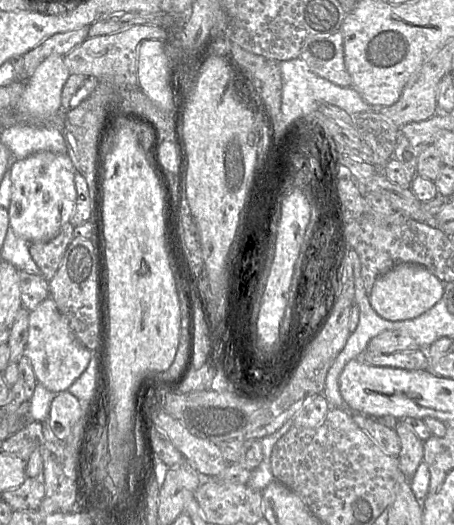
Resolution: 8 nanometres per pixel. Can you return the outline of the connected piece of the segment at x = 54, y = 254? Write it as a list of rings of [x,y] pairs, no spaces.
[[[66,223],[56,237],[46,242],[29,242],[29,252],[40,270],[40,274],[50,281],[61,263],[62,257],[74,238],[74,227]]]

